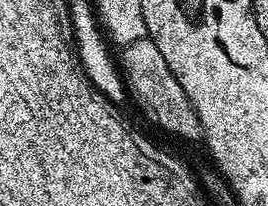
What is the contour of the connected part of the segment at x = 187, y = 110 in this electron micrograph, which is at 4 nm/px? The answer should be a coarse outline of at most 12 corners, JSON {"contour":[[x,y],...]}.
{"contour":[[145,36],[125,46],[125,84],[178,137],[201,138],[201,120]]}

